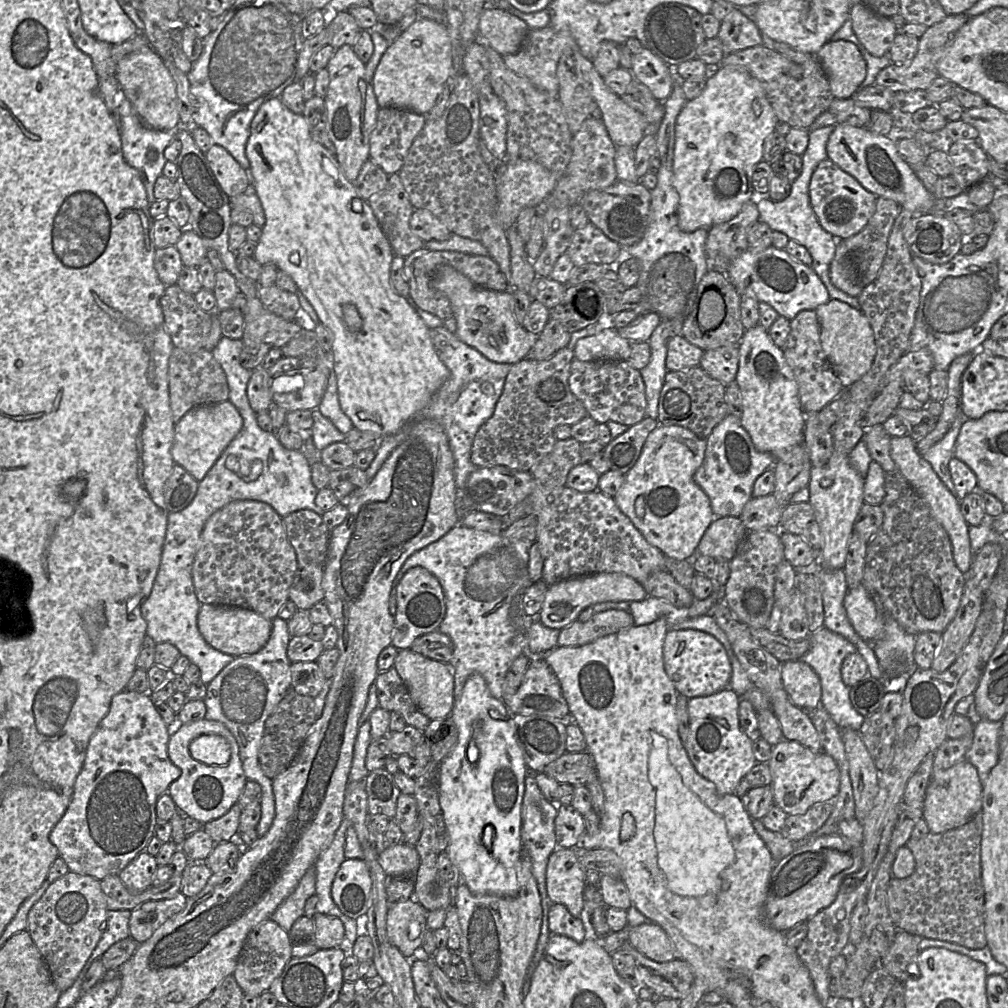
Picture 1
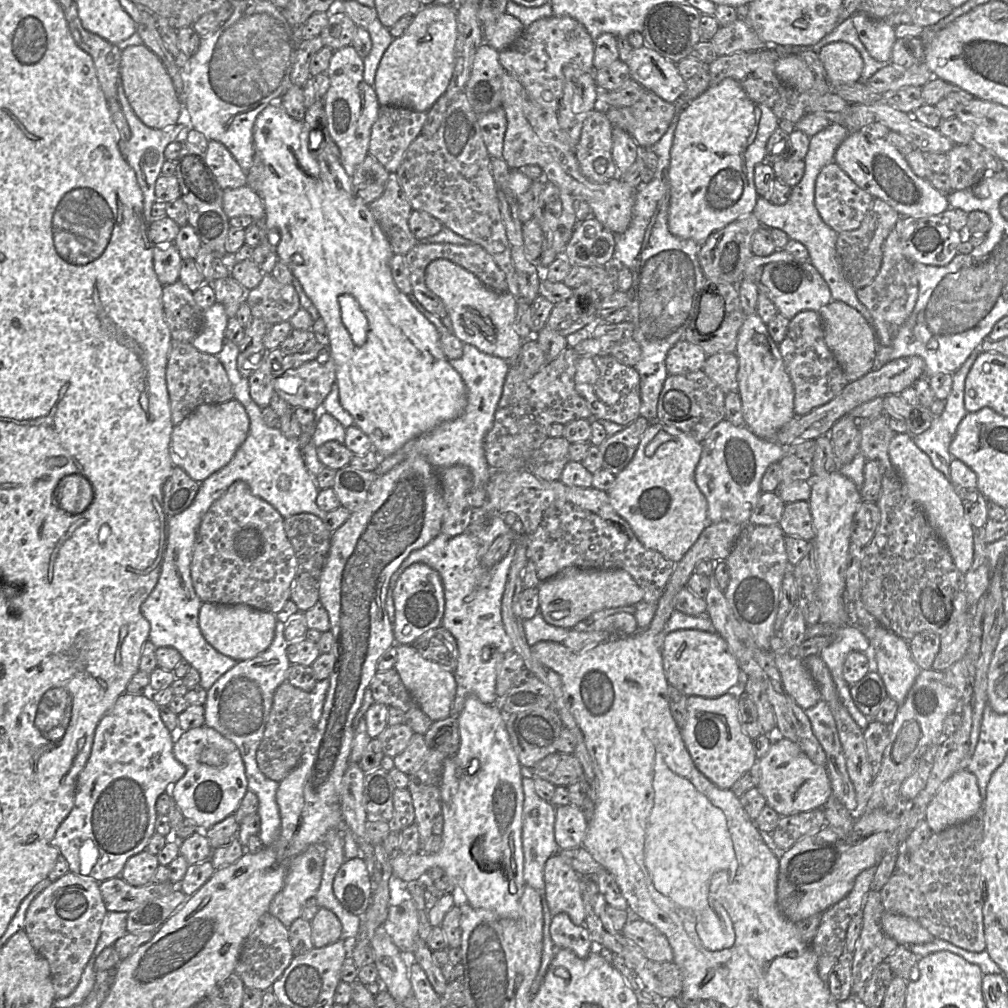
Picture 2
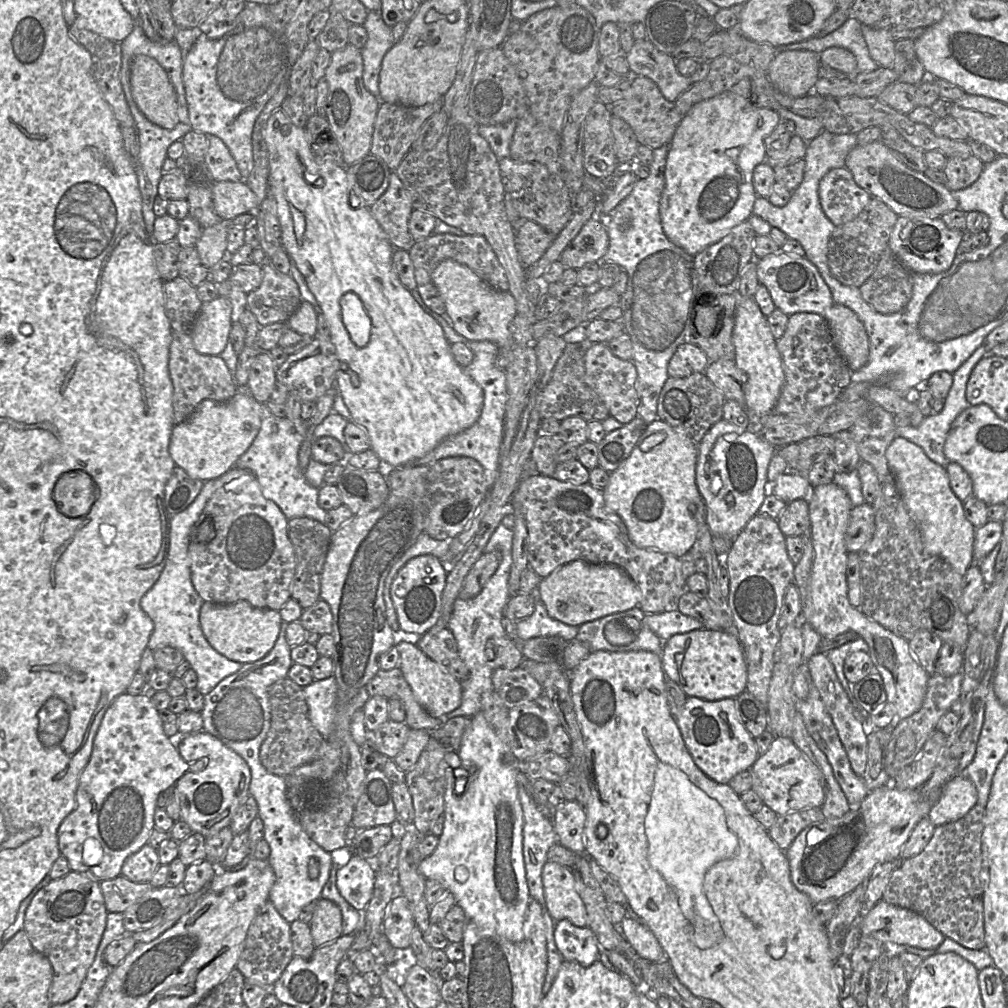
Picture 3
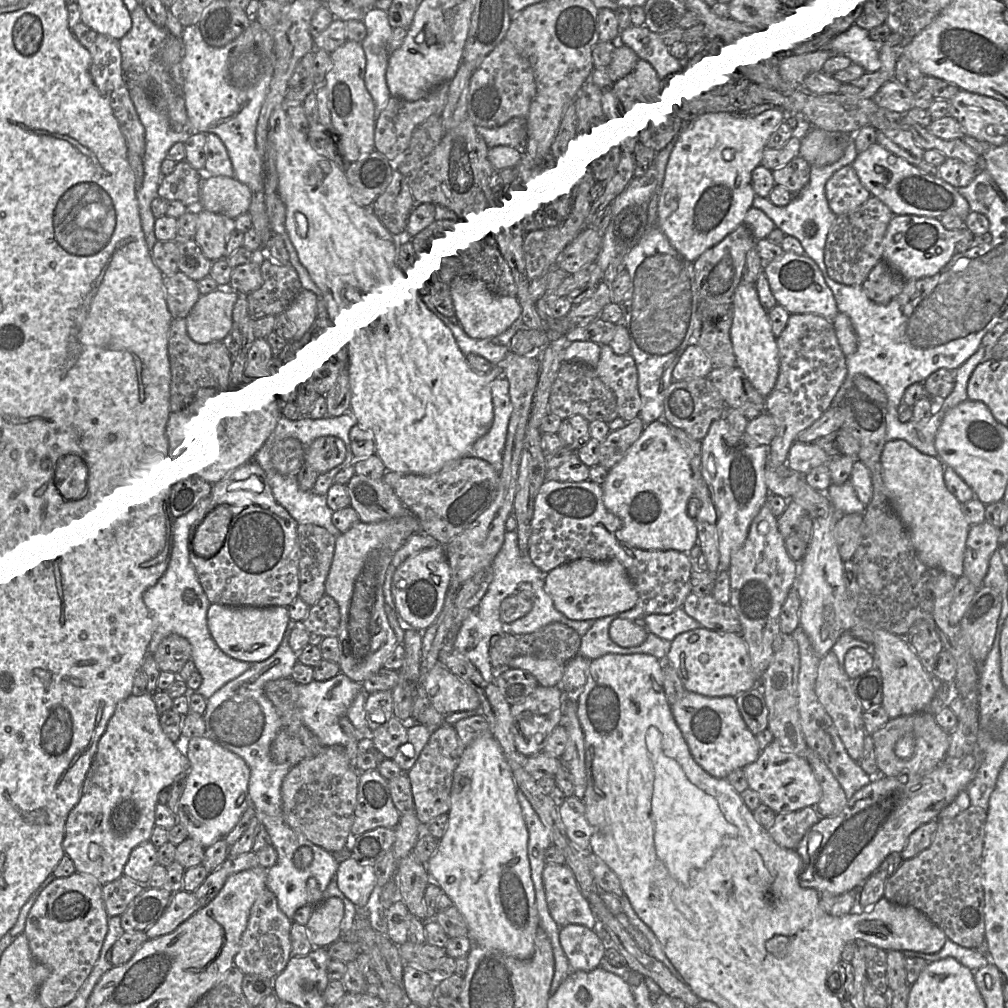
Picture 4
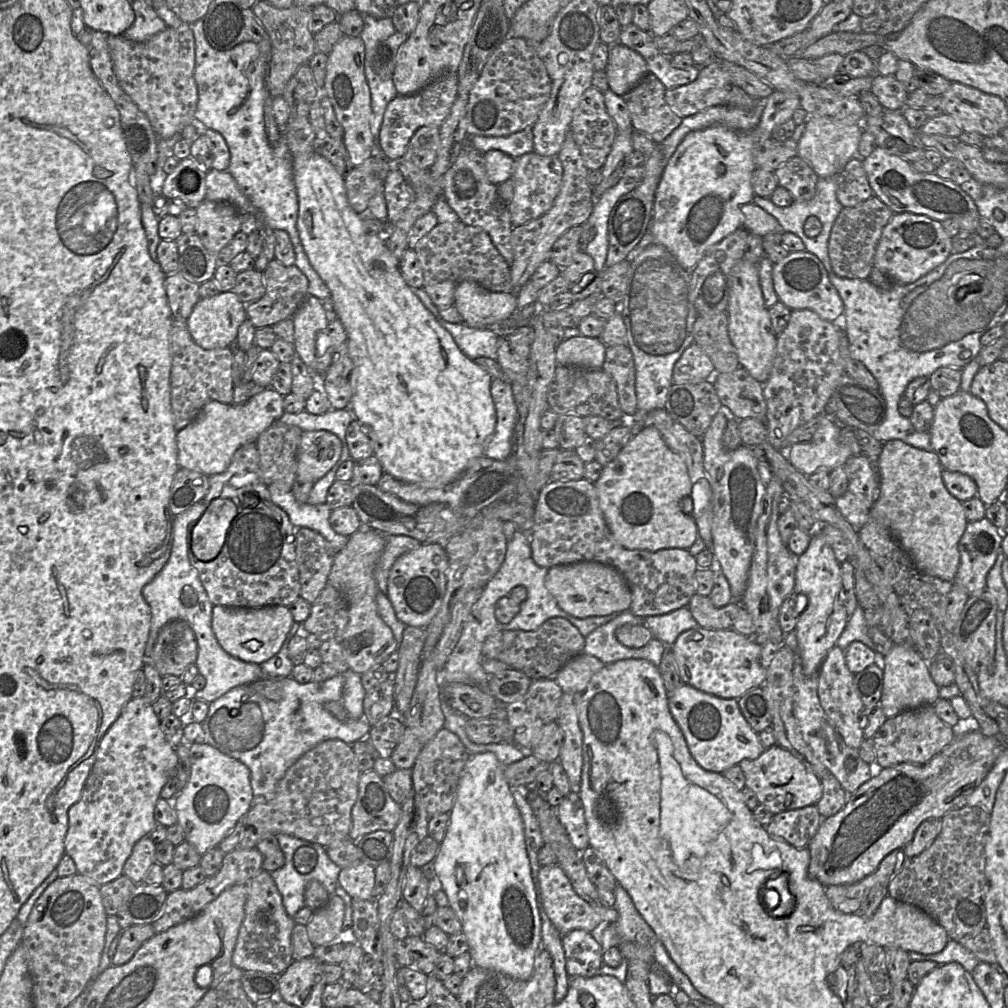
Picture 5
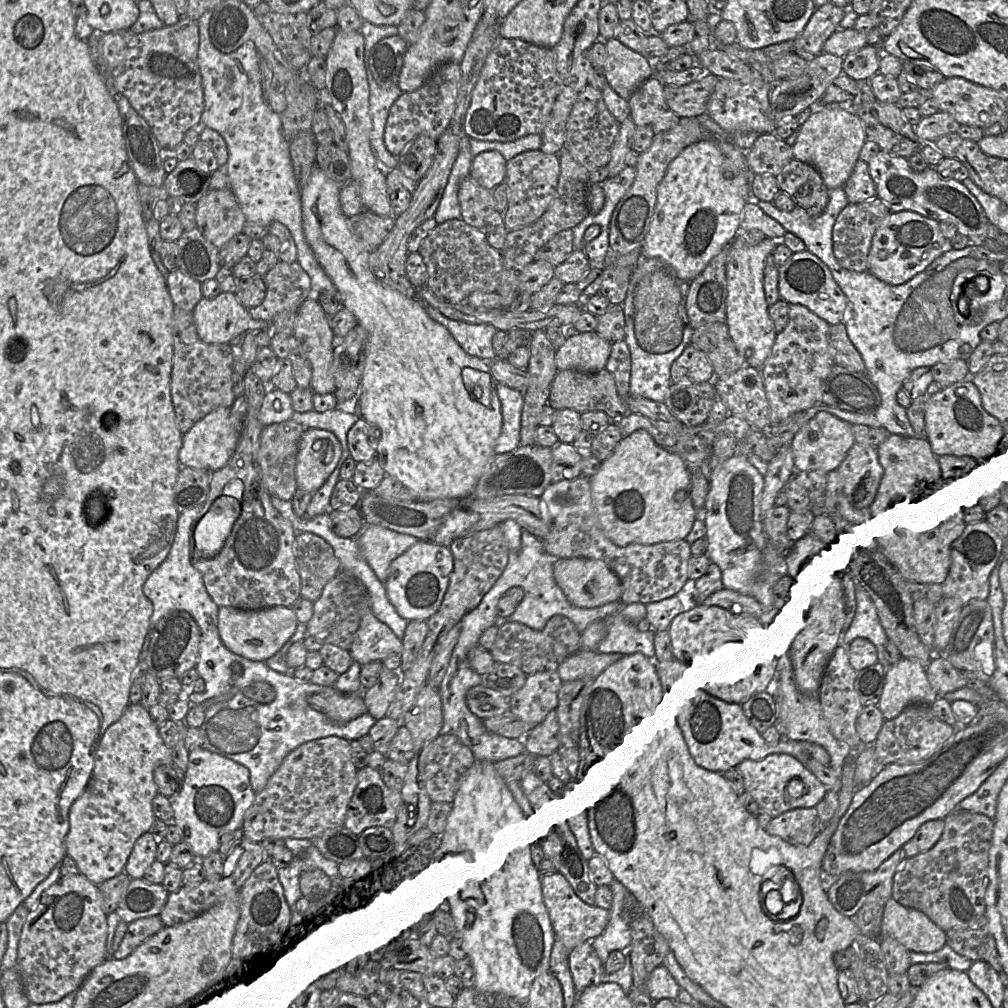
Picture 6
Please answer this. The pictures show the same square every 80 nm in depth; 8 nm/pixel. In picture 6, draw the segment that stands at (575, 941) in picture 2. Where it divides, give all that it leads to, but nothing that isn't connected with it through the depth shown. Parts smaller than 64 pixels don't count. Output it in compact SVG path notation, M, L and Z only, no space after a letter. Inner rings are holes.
M585 941L568 952L568 966L578 993L601 983L601 976L605 972L604 963L595 952L591 941Z

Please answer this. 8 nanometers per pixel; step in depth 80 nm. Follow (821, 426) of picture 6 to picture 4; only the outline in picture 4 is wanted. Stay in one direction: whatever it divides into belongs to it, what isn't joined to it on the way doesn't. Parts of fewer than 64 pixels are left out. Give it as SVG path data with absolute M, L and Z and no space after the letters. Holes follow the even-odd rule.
M795 441L787 456L788 467L801 475L807 474L813 468L828 465L830 457L815 442L800 443Z

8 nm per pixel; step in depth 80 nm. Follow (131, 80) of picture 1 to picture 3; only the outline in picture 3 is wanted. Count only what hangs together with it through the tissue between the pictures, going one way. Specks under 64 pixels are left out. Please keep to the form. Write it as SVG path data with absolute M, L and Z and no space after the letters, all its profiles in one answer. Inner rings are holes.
M143 54L135 56L130 84L137 107L149 121L165 129L173 129L180 122L175 88L155 59Z

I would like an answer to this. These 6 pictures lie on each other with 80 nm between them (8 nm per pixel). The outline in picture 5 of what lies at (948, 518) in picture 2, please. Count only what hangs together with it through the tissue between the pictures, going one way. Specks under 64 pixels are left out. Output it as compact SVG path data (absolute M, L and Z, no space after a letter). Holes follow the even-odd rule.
M901 440L886 442L878 459L879 496L870 510L870 516L889 530L920 572L953 582L960 564L958 545L968 520L962 502L946 489L942 471L942 465L934 451L915 448Z

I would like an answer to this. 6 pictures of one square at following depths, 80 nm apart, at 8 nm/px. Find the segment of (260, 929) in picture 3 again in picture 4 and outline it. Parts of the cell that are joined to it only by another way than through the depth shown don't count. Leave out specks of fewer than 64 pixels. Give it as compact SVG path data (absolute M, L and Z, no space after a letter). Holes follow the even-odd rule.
M266 887L250 910L240 949L234 958L234 966L244 975L256 974L268 978L279 975L292 957L290 931L293 921L281 911L276 896Z

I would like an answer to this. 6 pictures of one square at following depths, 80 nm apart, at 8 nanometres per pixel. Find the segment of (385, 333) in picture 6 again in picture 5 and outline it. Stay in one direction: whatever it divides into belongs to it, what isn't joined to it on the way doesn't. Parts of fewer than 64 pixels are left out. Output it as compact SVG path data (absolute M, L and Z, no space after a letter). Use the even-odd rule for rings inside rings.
M314 150L305 155L294 155L293 179L299 204L297 219L299 237L311 266L330 290L330 298L337 318L345 329L348 351L353 362L352 397L349 408L356 420L370 428L373 455L380 462L384 473L405 483L418 484L426 488L441 488L455 481L471 460L482 455L484 442L494 433L497 415L490 391L492 376L459 349L451 334L437 322L413 293L412 288L406 284L399 270L399 260L386 247L384 235L370 233L365 228L359 214L352 209L348 202L345 178L338 173L328 159Z

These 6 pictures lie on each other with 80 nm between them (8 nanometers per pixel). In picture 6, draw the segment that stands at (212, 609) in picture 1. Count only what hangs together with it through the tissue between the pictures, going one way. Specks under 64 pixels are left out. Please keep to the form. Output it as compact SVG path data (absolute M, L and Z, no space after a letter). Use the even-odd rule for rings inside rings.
M220 606L218 611L218 631L223 644L231 652L253 661L265 661L273 656L292 636L297 623L291 607L244 610Z

